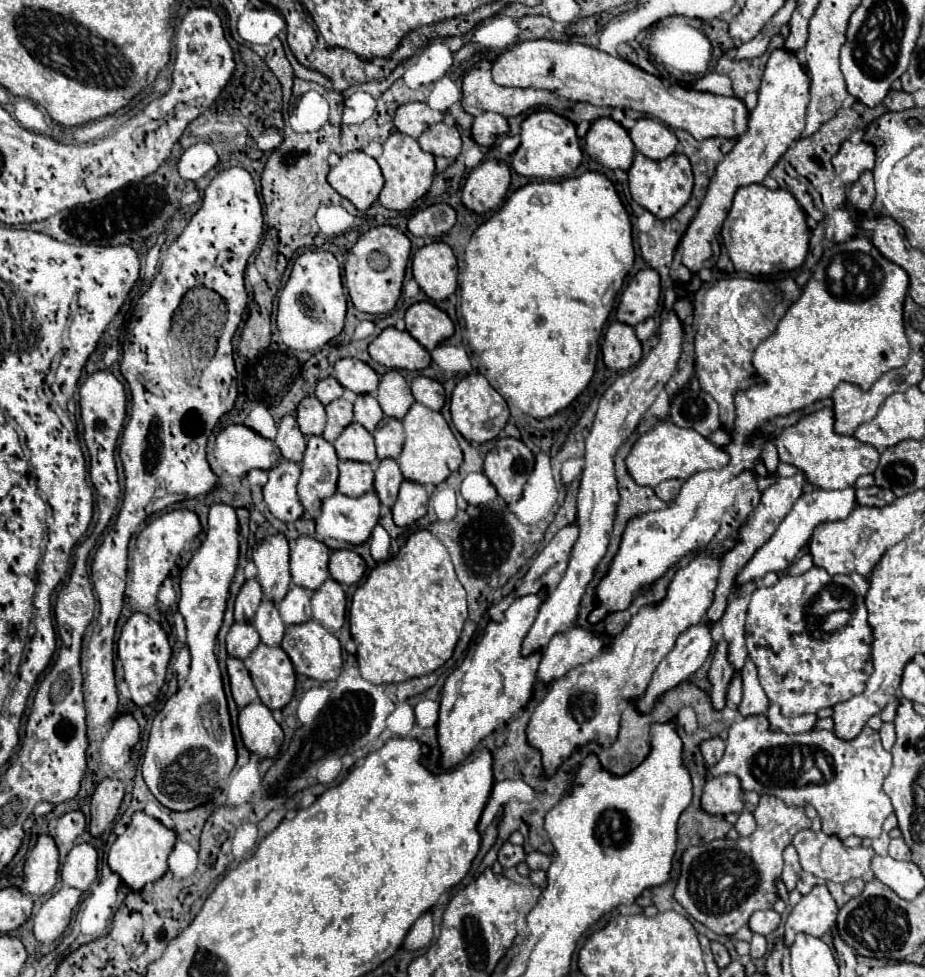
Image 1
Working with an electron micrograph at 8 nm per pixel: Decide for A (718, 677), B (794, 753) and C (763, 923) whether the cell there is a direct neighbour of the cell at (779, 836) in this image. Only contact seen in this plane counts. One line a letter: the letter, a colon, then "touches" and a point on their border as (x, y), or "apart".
A: apart
B: touches (781, 799)
C: touches (756, 911)

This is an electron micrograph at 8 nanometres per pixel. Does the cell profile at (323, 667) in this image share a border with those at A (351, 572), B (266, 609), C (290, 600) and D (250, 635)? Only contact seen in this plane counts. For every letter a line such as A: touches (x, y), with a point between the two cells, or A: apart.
A: apart
B: touches (283, 635)
C: touches (299, 623)
D: apart

